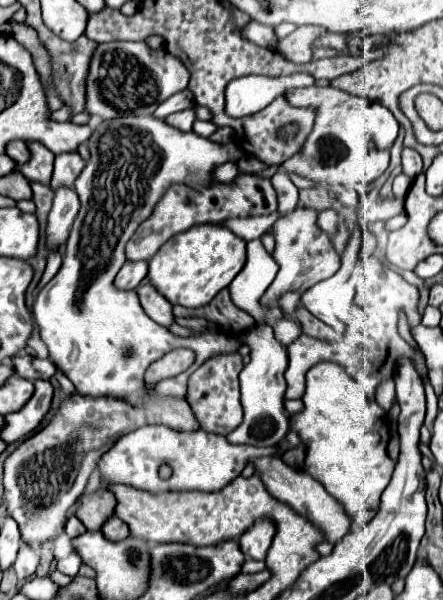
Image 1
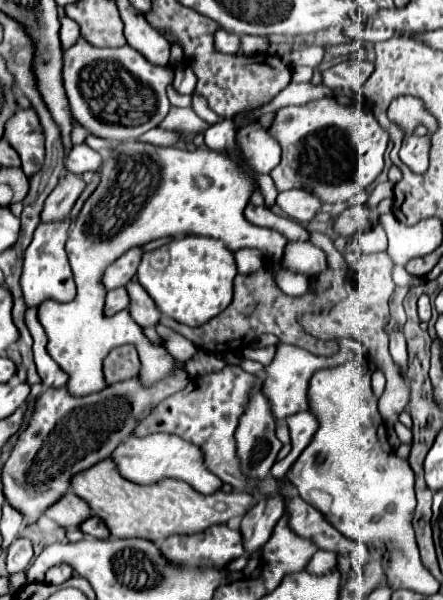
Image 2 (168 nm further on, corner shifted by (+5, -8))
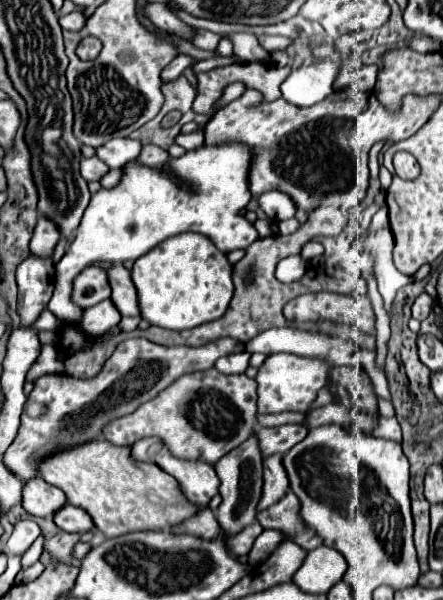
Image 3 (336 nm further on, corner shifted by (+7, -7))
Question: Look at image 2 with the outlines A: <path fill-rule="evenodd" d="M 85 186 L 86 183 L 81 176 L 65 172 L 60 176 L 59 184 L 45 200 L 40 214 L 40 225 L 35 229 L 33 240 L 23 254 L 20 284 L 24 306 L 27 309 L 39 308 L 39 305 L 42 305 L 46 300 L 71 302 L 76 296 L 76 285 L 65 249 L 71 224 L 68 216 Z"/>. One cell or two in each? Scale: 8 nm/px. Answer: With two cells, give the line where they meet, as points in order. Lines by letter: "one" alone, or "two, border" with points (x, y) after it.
A: two, border (67, 218), (55, 223), (40, 223)

